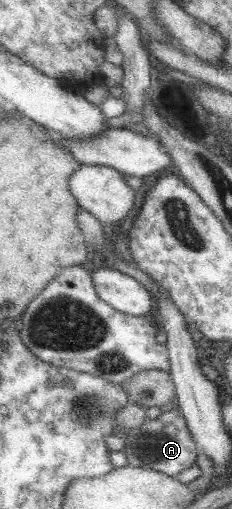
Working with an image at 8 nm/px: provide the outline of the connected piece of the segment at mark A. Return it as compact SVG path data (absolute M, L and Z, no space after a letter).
M173 407L155 419L148 416L143 425L124 429L119 435L125 439L124 451L128 456L129 466L156 469L168 476L175 477L176 474L196 465L196 458L200 454L200 446L193 439L186 417L179 408Z

